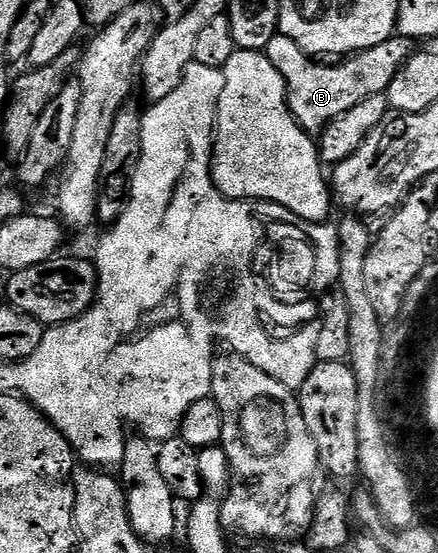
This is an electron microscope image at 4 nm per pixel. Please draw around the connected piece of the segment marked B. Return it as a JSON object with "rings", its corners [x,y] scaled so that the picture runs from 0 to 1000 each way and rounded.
{"rings":[[[632,60],[614,76],[605,96],[623,116],[623,123],[632,123],[632,130],[642,130],[642,137],[651,145],[655,186],[678,217],[678,224],[687,224],[692,235],[719,246],[760,217],[769,217],[781,206],[797,203],[797,195],[806,195],[806,188],[824,188],[824,181],[842,181],[842,174],[881,170],[888,152],[897,152],[897,137],[906,137],[906,130],[916,130],[922,116],[952,96],[952,76],[943,69],[904,65],[879,72],[879,80],[861,80],[861,87],[822,90],[799,99],[790,108],[767,110],[774,112],[767,119],[744,119],[737,114],[744,110],[721,108],[712,99],[699,98],[676,76],[660,72],[660,65]]]}

